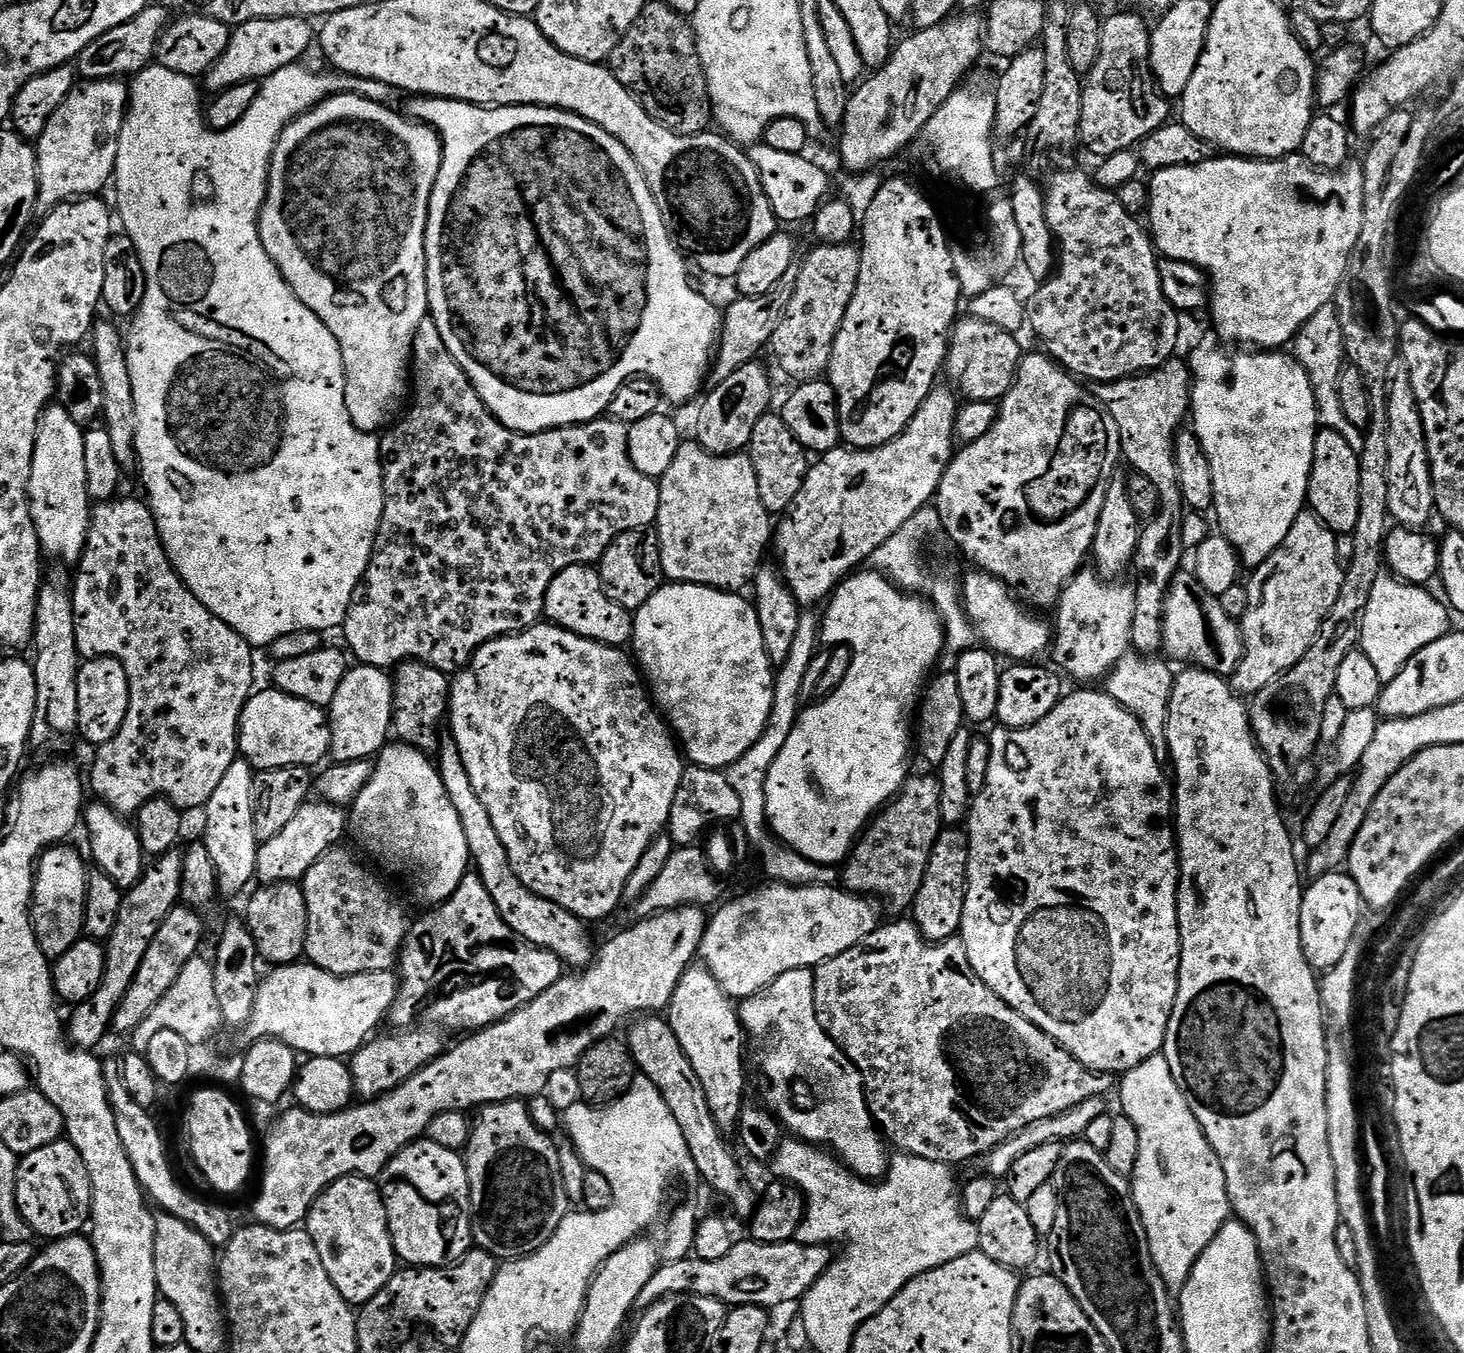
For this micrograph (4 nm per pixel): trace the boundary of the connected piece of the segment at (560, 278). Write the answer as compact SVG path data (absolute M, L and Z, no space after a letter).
M416 98L413 99L411 115L419 123L427 124L440 135L440 147L444 157L438 170L438 178L434 182L432 197L428 203L428 225L426 226L426 254L428 255L428 273L426 282L428 283L428 310L430 318L438 326L438 334L442 334L442 342L446 342L446 350L454 354L458 366L470 378L470 382L478 390L484 405L489 408L510 430L515 432L544 432L547 428L564 428L568 424L585 424L587 420L599 420L608 411L608 403L618 394L618 390L626 381L633 376L646 376L654 381L660 388L660 395L665 401L672 404L684 404L687 400L695 401L701 395L700 387L705 387L706 377L710 371L710 361L714 356L714 349L718 344L718 337L722 327L722 312L715 308L706 297L700 292L692 289L692 284L688 281L688 268L684 265L686 261L685 253L681 252L677 241L671 232L668 231L666 222L660 213L658 202L646 182L643 170L637 166L636 160L606 130L602 130L598 125L591 124L589 120L583 120L580 116L575 116L573 112L564 112L560 108L542 108L539 106L481 106L479 104L467 104L464 100L441 100L439 98Z

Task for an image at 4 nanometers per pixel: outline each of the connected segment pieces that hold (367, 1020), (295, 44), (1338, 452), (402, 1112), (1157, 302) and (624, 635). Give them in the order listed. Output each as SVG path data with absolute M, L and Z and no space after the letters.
M297 962L294 964L279 965L272 970L272 974L268 975L261 981L258 1000L255 1002L254 1014L248 1027L246 1034L249 1039L279 1039L285 1041L287 1045L292 1047L298 1054L305 1057L313 1056L339 1056L341 1058L351 1057L357 1050L363 1048L368 1043L370 1037L377 1031L376 1027L387 1021L388 1011L394 1006L397 994L400 993L400 981L395 971L390 972L363 972L362 974L354 974L353 976L335 976L326 970L322 970L318 965L311 962Z
M287 16L282 19L258 19L237 25L232 31L223 57L205 75L204 86L212 94L219 94L230 86L246 81L263 81L270 74L284 69L290 64L299 63L305 58L304 51L314 44L314 28L302 16Z
M1321 427L1316 433L1316 449L1312 473L1308 479L1307 507L1315 512L1325 526L1337 534L1350 534L1358 526L1358 478L1360 454L1346 442L1342 434Z
M691 904L685 908L675 908L674 910L666 910L665 912L657 912L654 916L646 916L639 919L633 928L628 928L625 932L620 932L613 938L609 944L600 944L598 951L591 964L587 968L577 971L575 974L565 974L560 977L558 982L554 982L554 986L550 986L550 990L546 990L542 994L538 994L538 998L534 998L534 1002L525 1004L524 1007L518 1009L517 1012L511 1012L505 1020L500 1020L497 1024L491 1024L488 1028L479 1029L471 1034L465 1035L461 1044L456 1044L449 1047L442 1055L431 1060L428 1064L422 1066L422 1070L418 1070L418 1074L414 1074L405 1084L395 1088L392 1092L387 1092L382 1096L377 1096L376 1099L367 1102L357 1103L355 1106L349 1106L343 1112L335 1112L329 1116L322 1114L314 1114L308 1112L299 1106L292 1106L289 1112L284 1112L276 1120L276 1125L268 1132L268 1137L264 1140L264 1185L260 1188L260 1197L256 1200L256 1205L253 1206L252 1212L255 1223L264 1224L268 1228L300 1228L307 1221L308 1212L312 1209L313 1202L318 1199L327 1188L334 1182L338 1182L347 1176L366 1176L369 1178L379 1177L383 1172L384 1167L392 1161L395 1156L400 1153L406 1146L410 1146L416 1140L421 1139L427 1133L430 1122L434 1122L434 1118L438 1118L438 1114L446 1114L447 1112L458 1112L461 1110L479 1110L485 1104L497 1104L498 1102L506 1102L507 1100L519 1100L521 1098L531 1098L539 1096L545 1091L544 1088L551 1082L552 1076L556 1076L559 1072L564 1072L575 1069L580 1059L592 1046L598 1041L611 1037L616 1031L615 1028L619 1024L627 1025L633 1018L639 1017L641 1014L660 1014L668 1007L668 1003L674 998L674 990L678 986L678 982L682 978L682 974L687 968L693 967L694 961L697 959L700 951L700 943L704 937L704 931L708 929L709 917L704 916L705 909L703 907Z
M1064 168L1054 173L1043 194L1045 216L1058 237L1058 267L1026 300L1026 324L1044 343L1043 351L1065 372L1096 384L1109 384L1161 368L1177 355L1182 316L1162 294L1160 260L1149 229L1126 212L1115 191L1098 186L1080 168Z
M587 564L570 566L558 573L554 582L550 582L544 599L544 616L560 628L582 638L597 640L600 644L624 646L632 639L633 613L618 606L618 602L606 594L599 571Z

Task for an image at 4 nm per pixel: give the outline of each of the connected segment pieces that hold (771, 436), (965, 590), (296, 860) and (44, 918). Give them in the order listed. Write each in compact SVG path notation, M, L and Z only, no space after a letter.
M778 414L758 418L758 426L754 426L746 454L752 459L754 474L758 478L758 494L762 494L762 506L766 506L766 510L773 514L787 512L794 498L798 498L798 490L802 490L802 482L810 467L809 453L798 442L798 438L790 434L790 426L786 426Z
M972 570L965 578L964 586L962 584L962 601L977 637L997 657L1009 656L1012 662L1032 662L1040 658L1047 648L1049 651L1054 640L1053 629L1049 625L1047 628L1036 617L1039 615L1035 611L1025 607L1002 581L996 580L990 573Z
M319 798L309 799L308 803L294 814L289 825L274 838L263 841L258 850L256 880L261 885L277 882L300 882L305 874L339 842L350 828L350 816L341 805L328 804Z
M67 843L50 847L36 863L36 881L32 887L32 929L44 955L55 958L66 954L85 935L84 910L88 902L90 868L68 848Z

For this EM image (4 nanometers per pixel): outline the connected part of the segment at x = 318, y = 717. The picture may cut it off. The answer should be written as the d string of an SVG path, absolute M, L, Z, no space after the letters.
M269 686L265 692L253 691L240 715L238 752L243 759L250 761L257 772L313 766L323 756L329 755L331 746L332 725L329 713L275 687Z

